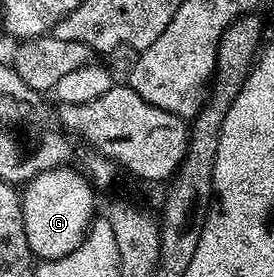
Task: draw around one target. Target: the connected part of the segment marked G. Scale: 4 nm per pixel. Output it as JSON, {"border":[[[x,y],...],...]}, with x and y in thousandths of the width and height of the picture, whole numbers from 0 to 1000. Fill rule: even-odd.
{"border":[[[241,596],[142,625],[88,664],[73,693],[99,884],[139,939],[245,928],[310,866],[325,809],[347,787],[347,679],[292,614],[263,617],[259,606],[263,599]]]}

